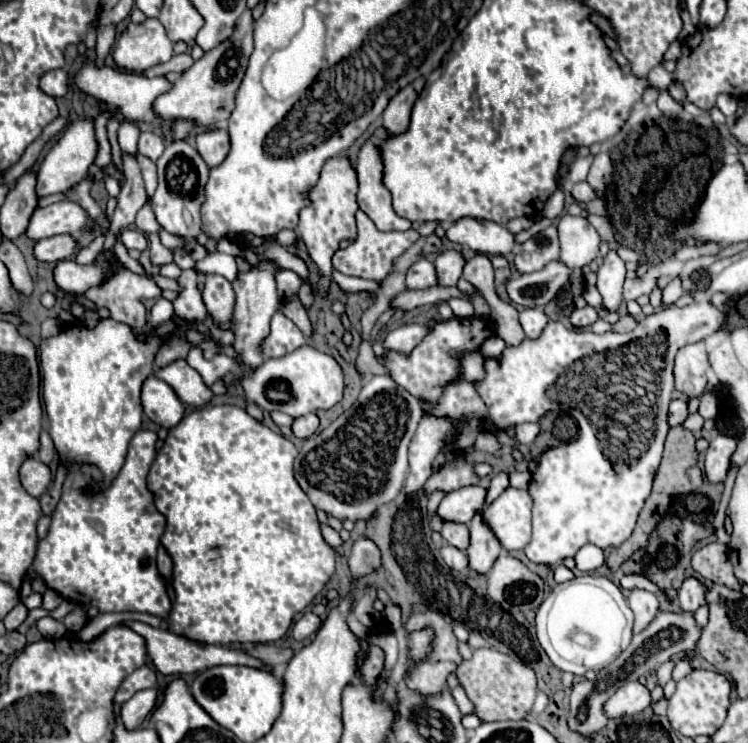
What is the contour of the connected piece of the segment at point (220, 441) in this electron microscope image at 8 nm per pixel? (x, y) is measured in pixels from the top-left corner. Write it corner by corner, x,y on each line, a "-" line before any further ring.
213,405
197,409
181,419
181,423
173,429
169,429
169,435
157,453
151,473
149,473
149,489
155,495
155,507
159,513
165,515
167,525
165,533
161,537
161,545
167,549
167,553
173,559
173,591
175,601
169,615
169,629
179,631
181,635
189,639
201,639
203,643
213,645
227,645
227,643
271,643
285,635
289,625
293,623
293,617
301,613
327,585
327,581
335,573
335,551
323,541
319,519
315,507
309,503
309,497
297,487
297,481
293,477
293,461
297,457
297,447
285,439
283,435
275,433
261,421
255,421
245,413
245,409
237,405

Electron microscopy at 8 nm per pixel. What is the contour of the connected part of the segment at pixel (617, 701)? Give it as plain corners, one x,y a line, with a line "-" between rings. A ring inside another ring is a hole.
633,681
633,683
621,685
615,691
615,695
611,695
605,701
603,713
609,719
623,719
623,717
629,717
629,715
643,711
649,705
651,705
651,697
649,697
647,687
641,685
639,681

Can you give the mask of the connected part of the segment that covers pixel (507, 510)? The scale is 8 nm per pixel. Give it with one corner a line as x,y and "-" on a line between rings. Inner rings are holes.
507,487
489,507
485,507
485,523
489,523
505,551
523,549
529,543
531,507
533,499
529,491
515,487

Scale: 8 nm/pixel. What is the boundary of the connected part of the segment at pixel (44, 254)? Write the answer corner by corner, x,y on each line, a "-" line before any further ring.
53,235
49,239
41,239
35,245
35,257
39,261
63,261
75,255
77,239
73,235

